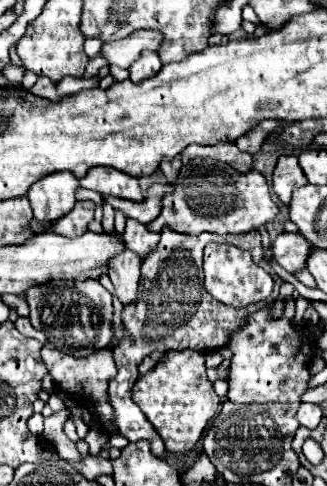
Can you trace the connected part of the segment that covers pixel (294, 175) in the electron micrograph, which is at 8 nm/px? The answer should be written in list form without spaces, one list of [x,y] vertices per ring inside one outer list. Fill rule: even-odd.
[[[279,156],[277,166],[271,176],[273,192],[279,196],[283,204],[289,204],[291,192],[303,184],[307,184],[307,178],[301,172],[301,166],[297,164],[297,156]]]

